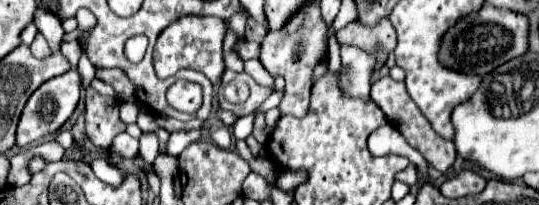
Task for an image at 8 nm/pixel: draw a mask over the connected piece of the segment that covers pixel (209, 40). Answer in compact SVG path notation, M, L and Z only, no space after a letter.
M179 17L173 21L157 39L153 51L153 67L157 77L173 77L181 69L195 69L217 83L225 71L223 65L223 39L227 33L227 23L217 17Z

